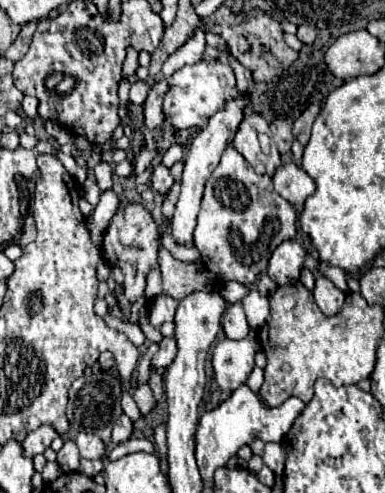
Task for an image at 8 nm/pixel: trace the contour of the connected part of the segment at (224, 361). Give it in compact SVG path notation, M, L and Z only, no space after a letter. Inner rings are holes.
M251 331L245 339L239 339L239 341L233 341L227 337L217 341L211 363L213 363L215 381L223 391L233 393L249 379L255 367L253 357L259 347L261 345L255 331Z

